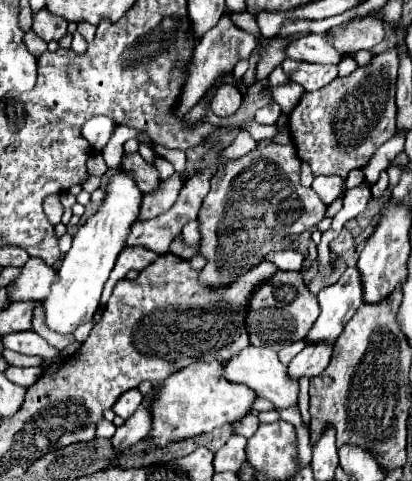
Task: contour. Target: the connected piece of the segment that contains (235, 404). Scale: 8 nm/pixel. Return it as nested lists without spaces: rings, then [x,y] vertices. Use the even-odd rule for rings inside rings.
[[[200,360],[174,372],[160,384],[160,392],[152,404],[154,424],[150,430],[150,436],[154,436],[154,442],[158,446],[212,432],[214,428],[236,422],[252,410],[252,404],[258,398],[256,392],[252,388],[246,388],[244,384],[230,384],[230,380],[222,376],[222,368],[224,362]]]

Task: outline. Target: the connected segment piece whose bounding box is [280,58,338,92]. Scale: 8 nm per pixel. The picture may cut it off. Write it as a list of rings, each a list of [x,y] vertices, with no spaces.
[[[286,58],[280,66],[292,82],[302,84],[304,90],[308,90],[308,92],[314,92],[314,90],[326,86],[338,74],[334,64],[310,64],[310,62],[298,62],[298,60]]]

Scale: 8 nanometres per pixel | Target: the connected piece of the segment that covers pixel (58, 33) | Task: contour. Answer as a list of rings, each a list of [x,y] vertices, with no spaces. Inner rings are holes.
[[[42,8],[42,10],[38,10],[34,14],[32,30],[46,42],[60,40],[66,34],[66,28],[68,28],[68,22],[58,18],[58,16],[54,16],[52,12],[46,12],[46,8]]]

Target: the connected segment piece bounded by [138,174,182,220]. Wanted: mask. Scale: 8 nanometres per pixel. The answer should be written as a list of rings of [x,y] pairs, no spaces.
[[[174,174],[168,180],[162,180],[158,192],[144,194],[144,202],[142,202],[142,210],[140,210],[138,220],[148,220],[148,218],[154,218],[162,212],[168,212],[174,206],[180,188],[182,188],[180,174]]]

